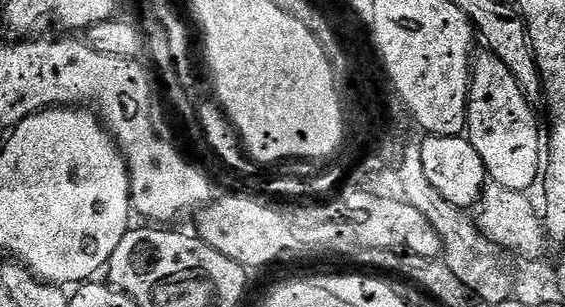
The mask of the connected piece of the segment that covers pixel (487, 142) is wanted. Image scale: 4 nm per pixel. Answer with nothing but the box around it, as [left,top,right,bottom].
[465,52,544,193]

